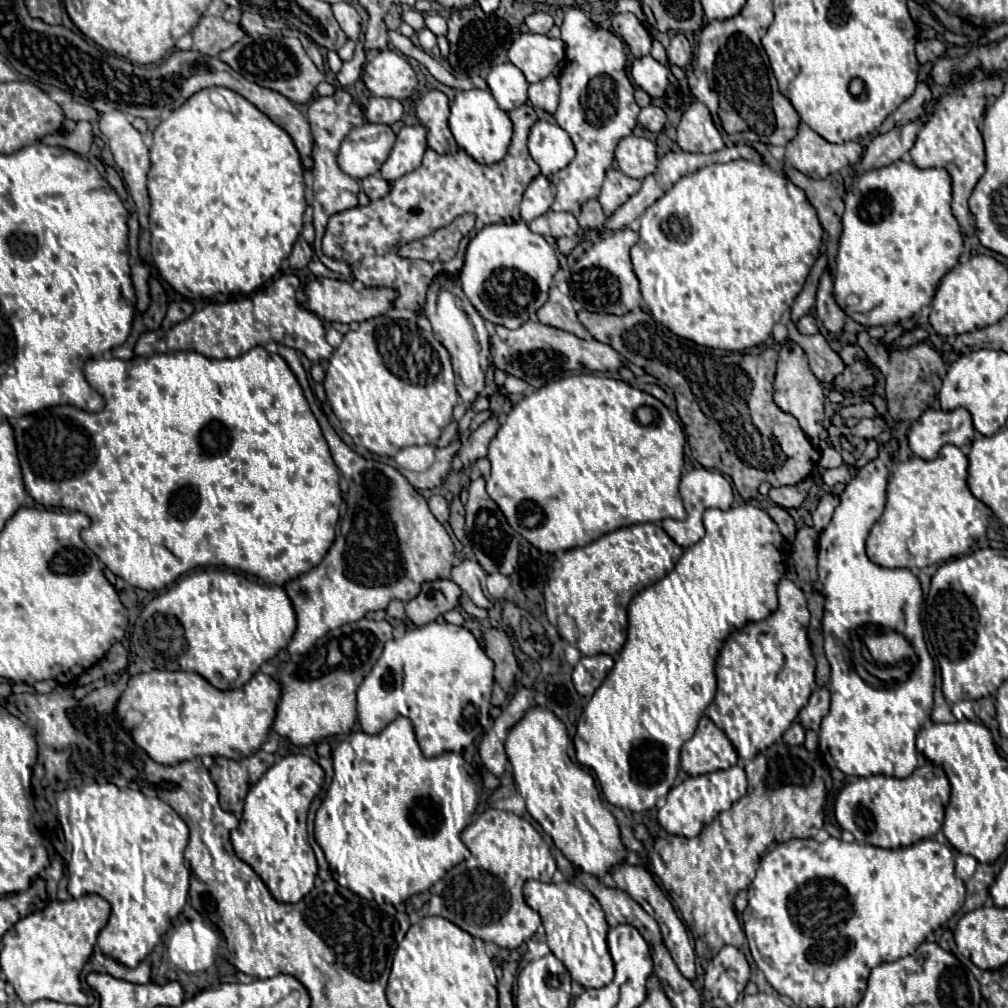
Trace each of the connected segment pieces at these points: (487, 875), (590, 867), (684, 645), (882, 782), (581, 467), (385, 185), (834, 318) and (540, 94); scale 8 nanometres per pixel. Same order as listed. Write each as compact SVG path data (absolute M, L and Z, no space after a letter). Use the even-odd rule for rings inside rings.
M485 809L471 825L467 825L461 831L461 839L471 851L469 861L461 861L451 869L451 873L445 875L445 907L443 917L459 925L463 931L471 933L473 937L479 937L483 941L493 941L499 947L505 949L517 949L521 943L533 937L537 927L541 925L539 913L535 913L525 901L523 901L523 883L527 879L539 879L543 883L549 883L553 873L557 871L555 859L551 857L549 845L543 841L541 833L523 817L511 813L511 811L499 811L499 809Z
M531 709L509 733L505 751L513 765L517 791L525 797L529 815L553 837L557 849L583 873L593 877L609 875L609 867L627 859L617 819L603 807L595 779L583 767L577 767L567 755L567 729L547 709Z
M739 505L727 511L721 509L707 509L703 515L703 523L705 523L705 537L701 541L697 541L695 545L691 545L689 549L685 549L683 557L677 561L677 567L661 581L645 587L645 591L637 593L631 603L629 603L629 631L627 631L627 641L621 649L619 659L615 661L613 669L609 671L609 675L605 677L605 681L601 683L601 687L593 693L591 701L583 707L581 719L577 723L577 733L573 737L575 743L575 751L577 751L577 761L591 769L595 773L595 777L599 779L601 791L605 795L605 799L615 805L615 807L623 807L629 809L631 813L639 813L645 809L653 809L659 799L663 799L667 795L667 791L673 787L677 771L679 771L679 751L681 745L695 733L695 727L703 715L703 711L707 709L707 705L713 701L715 691L717 691L717 683L715 683L715 659L725 643L725 639L729 637L731 631L745 627L745 623L751 621L761 621L765 617L769 617L773 611L777 611L777 583L785 577L785 553L783 553L783 535L779 533L777 523L759 507L755 505Z
M933 763L917 767L907 779L873 775L849 783L839 793L835 803L835 817L841 829L853 833L859 843L871 843L875 847L887 849L907 847L921 839L935 837L943 825L949 791L951 789L945 779L945 771Z
M571 373L565 375L563 379L547 383L539 389L530 385L530 390L521 395L509 395L507 391L505 392L512 403L512 408L501 423L497 435L489 443L487 459L491 461L491 477L487 479L487 493L499 505L499 509L503 511L503 515L505 515L507 523L513 527L513 531L517 531L521 537L525 537L533 547L537 547L543 553L555 553L557 549L573 549L573 547L589 545L591 541L599 539L601 535L605 535L609 531L615 531L619 527L627 527L627 525L635 525L635 523L657 523L667 517L677 519L677 521L685 519L685 509L683 509L683 501L679 495L685 435L683 435L681 425L673 419L669 409L659 399L655 399L653 395L639 391L619 379L611 379L611 377L605 377L599 373ZM641 407L643 407L643 411L651 411L651 417L653 417L651 423L643 421L643 429L641 429L641 421L639 421Z
M369 175L363 179L363 191L369 199L381 199L391 191L391 183L381 179L381 175Z
M829 271L823 273L817 289L817 305L815 305L819 321L825 325L827 331L841 335L843 325L845 325L845 311L835 303L833 299L833 281Z
M553 75L543 79L541 83L529 85L529 101L533 107L539 107L547 113L555 113L557 103L559 103L559 83Z

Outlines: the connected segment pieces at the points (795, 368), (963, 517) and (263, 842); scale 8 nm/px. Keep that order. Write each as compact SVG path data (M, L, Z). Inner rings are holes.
M787 341L781 351L779 351L779 361L777 361L777 377L775 377L775 403L797 417L803 433L809 437L809 441L819 447L819 437L823 431L823 385L821 381L817 381L817 377L809 371L807 365L807 355L805 351L793 343Z
M943 445L939 451L939 457L933 461L923 461L919 457L913 457L905 463L901 463L893 477L889 479L887 487L887 505L881 515L881 519L873 525L869 537L867 537L867 555L873 563L881 567L927 567L933 563L941 563L947 559L953 559L957 555L963 555L969 551L971 543L985 535L989 519L989 507L973 497L973 493L967 487L967 457L965 453L955 445Z
M287 755L279 759L249 789L241 823L230 834L237 857L253 867L279 903L297 903L313 889L317 861L307 843L307 813L321 785L323 769L311 757Z

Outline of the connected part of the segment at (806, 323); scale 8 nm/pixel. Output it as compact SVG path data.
M803 315L799 321L797 321L797 329L799 333L803 335L815 335L819 331L817 327L817 319L813 315Z

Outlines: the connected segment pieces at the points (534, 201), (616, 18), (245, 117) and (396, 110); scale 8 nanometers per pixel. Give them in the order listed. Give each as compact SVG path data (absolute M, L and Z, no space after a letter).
M545 175L535 177L529 183L529 187L525 189L523 203L521 203L521 219L525 223L531 223L533 219L541 217L543 213L549 211L553 199L555 199L555 187L553 187L553 183Z
M617 13L611 17L613 31L623 37L635 57L645 57L651 51L651 35L633 13Z
M209 87L193 97L189 97L179 109L171 113L169 119L161 121L153 133L153 147L151 147L151 169L147 178L148 194L150 198L149 231L151 234L151 255L152 261L161 277L177 293L183 297L215 297L215 295L229 295L229 293L245 293L249 295L251 291L263 287L273 279L279 269L281 261L291 253L293 243L301 235L303 229L303 213L305 213L305 181L303 181L303 165L301 165L301 155L293 145L293 139L279 127L275 125L265 113L261 113L255 105L251 105L245 97L239 93L227 89L227 87Z
M371 97L369 107L365 109L365 117L369 123L385 123L393 125L403 117L403 105L397 99Z

